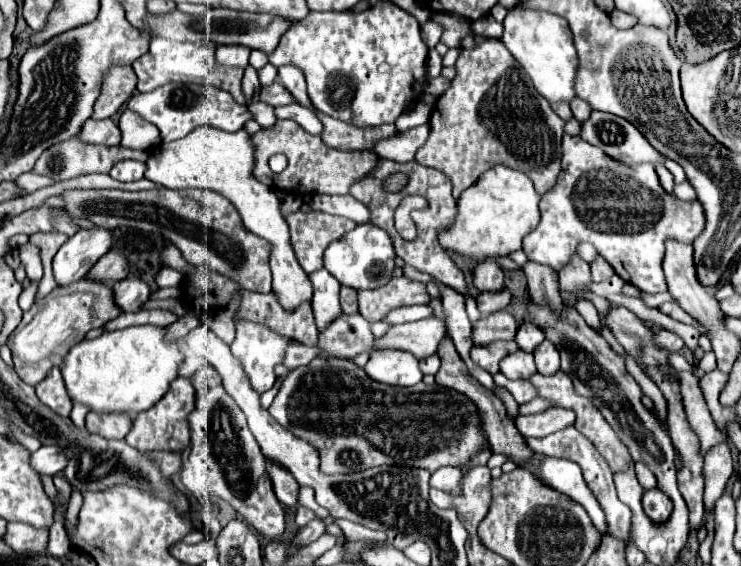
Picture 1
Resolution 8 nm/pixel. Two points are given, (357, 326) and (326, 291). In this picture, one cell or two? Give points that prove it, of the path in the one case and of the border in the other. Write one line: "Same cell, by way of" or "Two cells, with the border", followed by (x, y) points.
Two cells, with the border (319, 331), (322, 331), (324, 328), (327, 328), (336, 318), (338, 318), (338, 316), (341, 316), (343, 313)

